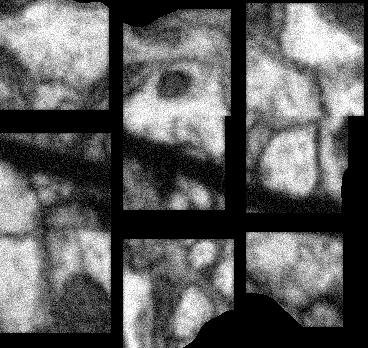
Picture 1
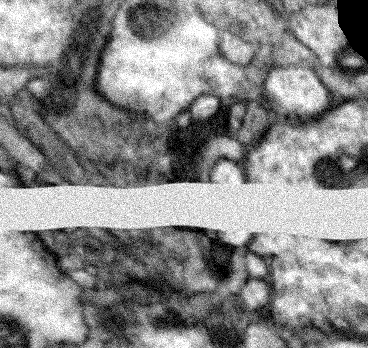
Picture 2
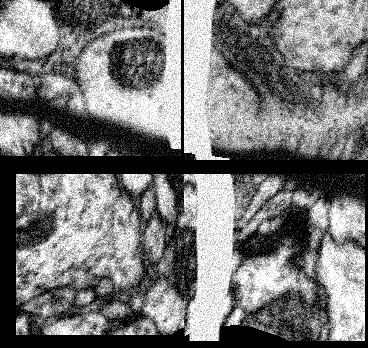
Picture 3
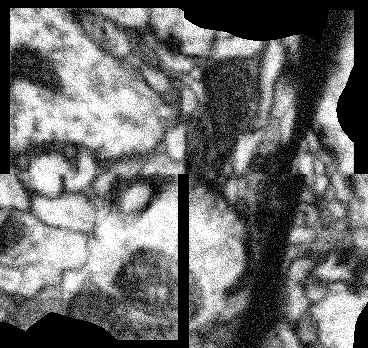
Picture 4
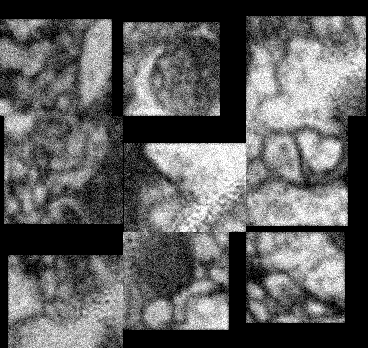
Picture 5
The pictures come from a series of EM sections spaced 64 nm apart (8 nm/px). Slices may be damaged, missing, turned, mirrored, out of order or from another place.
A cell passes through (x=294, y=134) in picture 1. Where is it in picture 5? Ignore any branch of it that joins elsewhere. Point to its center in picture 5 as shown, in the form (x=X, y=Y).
(x=321, y=154)

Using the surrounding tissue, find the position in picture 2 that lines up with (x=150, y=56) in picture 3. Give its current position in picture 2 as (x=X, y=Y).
(x=141, y=19)

